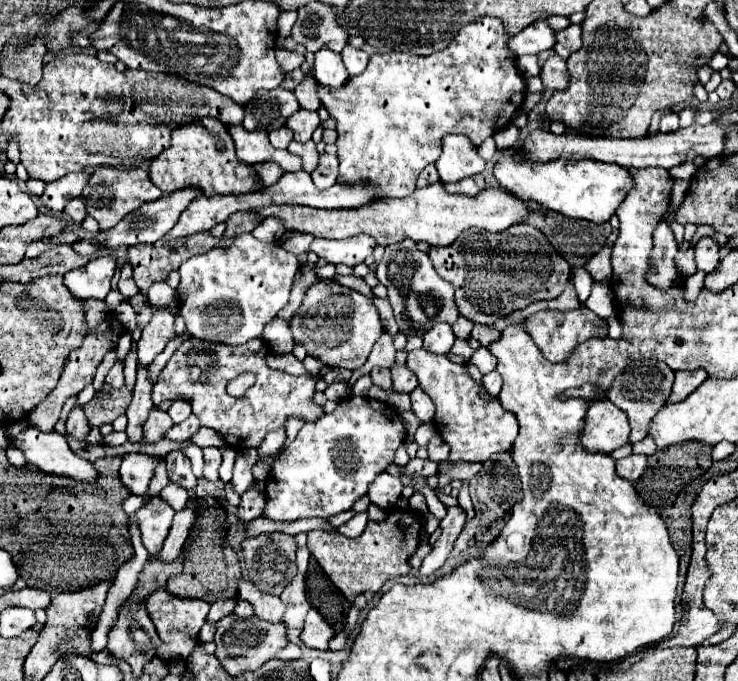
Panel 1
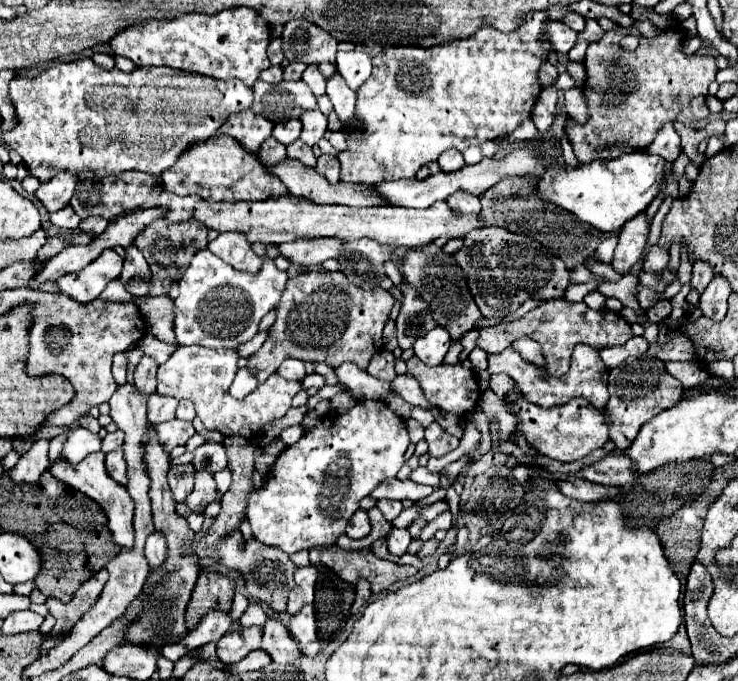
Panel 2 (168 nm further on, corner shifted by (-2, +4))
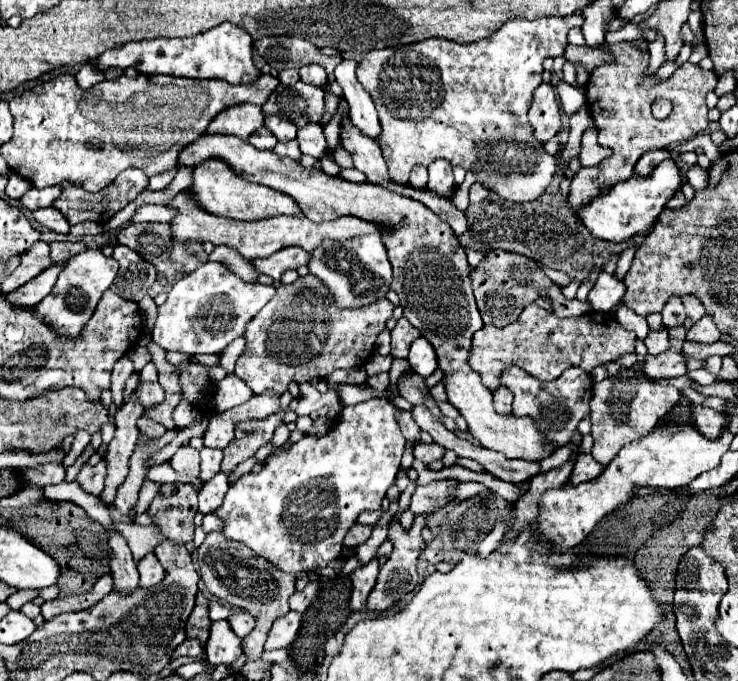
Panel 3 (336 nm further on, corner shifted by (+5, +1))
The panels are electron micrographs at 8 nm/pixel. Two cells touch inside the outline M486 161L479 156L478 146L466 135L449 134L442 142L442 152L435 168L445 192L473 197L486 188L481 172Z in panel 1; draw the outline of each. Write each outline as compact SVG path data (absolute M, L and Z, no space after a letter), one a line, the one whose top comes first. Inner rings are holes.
M449 134L442 142L442 152L435 161L440 182L457 182L471 175L481 174L486 161L479 156L478 146L466 135Z
M481 174L471 175L457 182L443 183L445 192L455 195L473 197L483 192L486 188L484 177Z

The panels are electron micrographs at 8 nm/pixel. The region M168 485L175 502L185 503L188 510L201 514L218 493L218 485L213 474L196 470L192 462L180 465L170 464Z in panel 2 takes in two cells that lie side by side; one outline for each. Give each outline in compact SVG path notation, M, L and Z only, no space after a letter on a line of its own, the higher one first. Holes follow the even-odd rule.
M192 462L180 465L170 464L168 485L173 493L175 502L185 503L186 497L193 492L195 471L196 469Z
M195 471L194 489L186 497L185 505L188 510L204 513L205 508L217 497L218 485L213 474L207 471Z

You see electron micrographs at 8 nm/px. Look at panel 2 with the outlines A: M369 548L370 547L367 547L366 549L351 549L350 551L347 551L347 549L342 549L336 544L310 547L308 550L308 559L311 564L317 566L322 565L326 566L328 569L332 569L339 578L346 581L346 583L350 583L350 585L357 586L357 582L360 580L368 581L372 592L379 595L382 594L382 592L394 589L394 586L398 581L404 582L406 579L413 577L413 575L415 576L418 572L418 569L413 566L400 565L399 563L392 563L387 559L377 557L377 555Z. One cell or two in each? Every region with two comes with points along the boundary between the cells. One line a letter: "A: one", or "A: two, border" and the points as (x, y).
A: one

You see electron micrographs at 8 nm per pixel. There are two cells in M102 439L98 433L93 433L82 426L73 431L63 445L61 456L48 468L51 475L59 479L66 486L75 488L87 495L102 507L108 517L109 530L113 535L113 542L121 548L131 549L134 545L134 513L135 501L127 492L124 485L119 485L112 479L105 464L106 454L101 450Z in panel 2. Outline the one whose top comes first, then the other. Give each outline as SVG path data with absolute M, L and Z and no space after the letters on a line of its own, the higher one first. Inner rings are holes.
M82 426L73 431L67 441L63 445L61 456L71 463L77 464L82 461L90 453L100 451L102 447L102 439L98 433L93 433Z
M103 450L90 453L77 464L71 464L64 457L58 456L57 460L50 464L48 470L53 477L59 479L62 483L66 483L66 486L75 488L80 493L87 495L87 497L97 502L107 514L108 526L113 535L113 542L117 543L121 548L131 549L134 545L135 501L133 501L133 498L127 492L126 486L119 485L109 475L105 459L106 454Z

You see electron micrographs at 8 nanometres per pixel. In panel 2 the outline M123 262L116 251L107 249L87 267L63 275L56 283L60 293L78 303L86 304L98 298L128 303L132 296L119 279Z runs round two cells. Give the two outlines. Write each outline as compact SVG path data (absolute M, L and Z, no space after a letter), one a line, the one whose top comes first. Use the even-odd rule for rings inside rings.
M113 249L103 251L102 255L91 261L87 267L63 275L57 280L60 293L78 303L90 303L112 279L119 278L124 259Z
M118 277L109 281L109 283L107 283L107 287L99 295L99 299L104 301L111 301L111 303L128 303L132 298L131 294L129 291L126 291L123 283L121 283Z

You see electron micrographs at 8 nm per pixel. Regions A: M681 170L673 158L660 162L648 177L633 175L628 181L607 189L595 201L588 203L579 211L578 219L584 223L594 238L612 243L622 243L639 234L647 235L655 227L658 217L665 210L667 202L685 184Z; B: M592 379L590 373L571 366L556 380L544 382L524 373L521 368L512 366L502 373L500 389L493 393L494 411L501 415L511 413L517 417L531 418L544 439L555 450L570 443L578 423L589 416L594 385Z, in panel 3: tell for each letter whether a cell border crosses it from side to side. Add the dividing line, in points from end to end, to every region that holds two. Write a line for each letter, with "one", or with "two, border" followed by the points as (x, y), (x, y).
A: one
B: two, border (501, 385), (512, 395), (511, 412)

